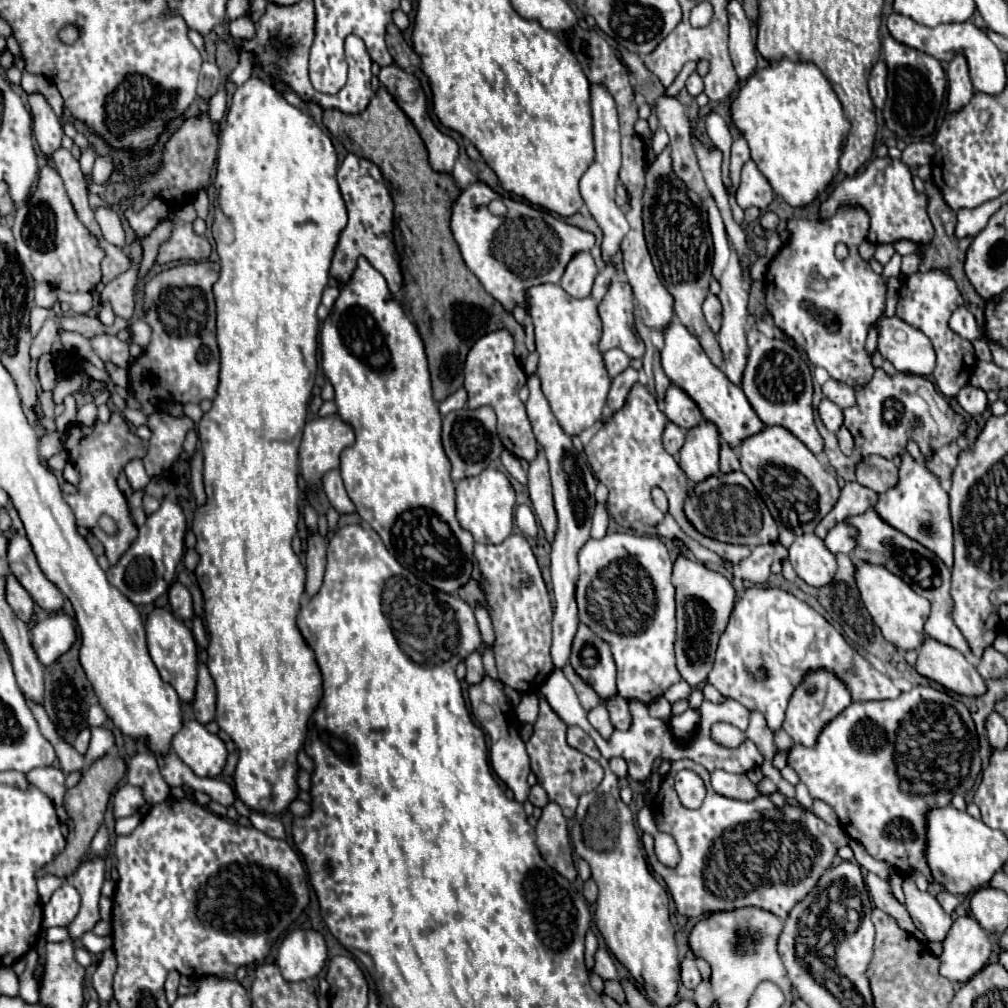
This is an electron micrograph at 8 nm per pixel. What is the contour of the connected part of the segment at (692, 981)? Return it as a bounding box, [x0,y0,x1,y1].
[681,958,701,988]

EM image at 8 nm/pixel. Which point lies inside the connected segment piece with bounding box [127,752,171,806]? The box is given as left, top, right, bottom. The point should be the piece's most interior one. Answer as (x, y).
(142, 770)

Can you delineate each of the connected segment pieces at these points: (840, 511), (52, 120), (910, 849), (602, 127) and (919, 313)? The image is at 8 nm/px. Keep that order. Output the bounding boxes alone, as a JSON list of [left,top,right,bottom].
[[815,482,879,538],[29,94,63,158],[789,686,981,882],[579,84,629,262],[895,270,977,398]]

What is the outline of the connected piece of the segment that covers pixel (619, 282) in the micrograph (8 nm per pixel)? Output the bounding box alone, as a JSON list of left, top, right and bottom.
[599,277,645,358]

